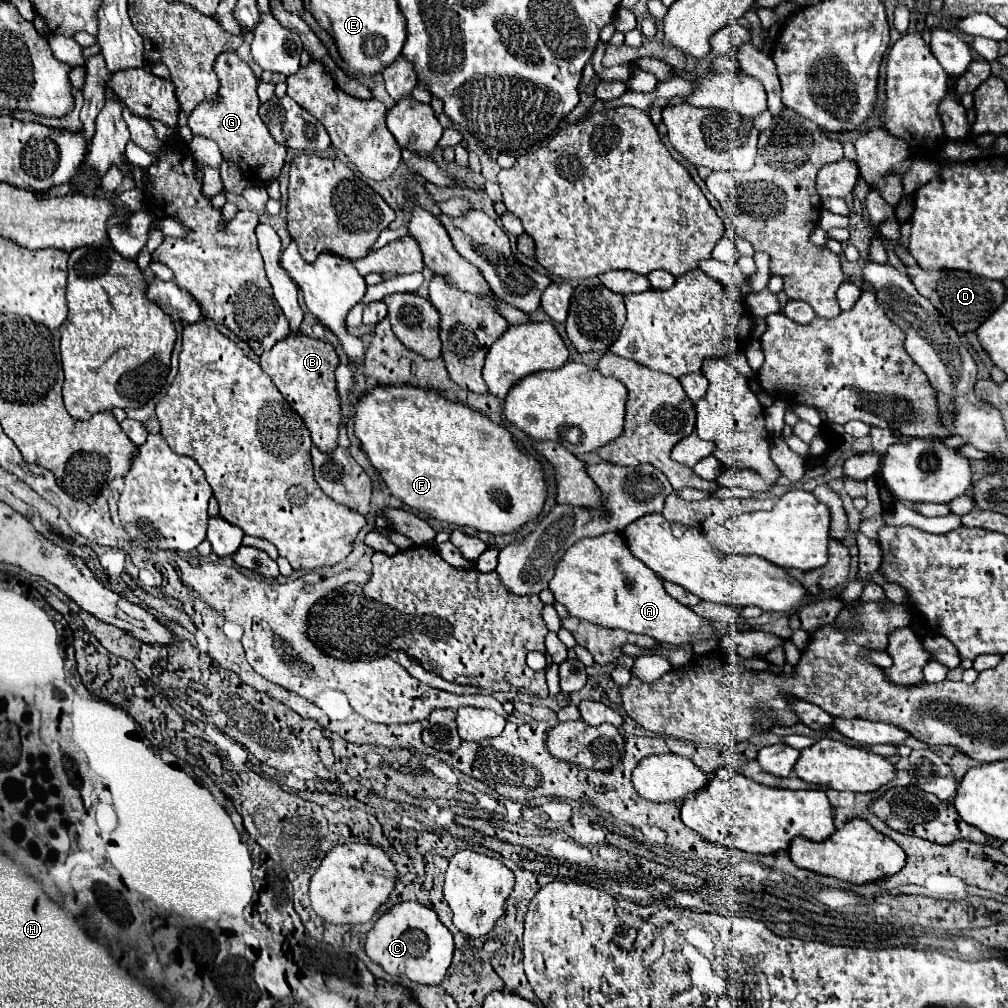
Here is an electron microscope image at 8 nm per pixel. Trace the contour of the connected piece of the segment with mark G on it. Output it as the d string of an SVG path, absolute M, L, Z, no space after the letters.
M224 52L218 56L214 70L220 78L220 98L216 104L202 102L188 116L190 130L194 134L202 134L214 140L220 146L224 160L236 164L244 172L246 180L268 182L270 178L278 178L286 158L286 148L276 140L272 140L266 124L258 116L258 106L260 106L256 94L258 80L252 68L244 60L240 60L236 52Z

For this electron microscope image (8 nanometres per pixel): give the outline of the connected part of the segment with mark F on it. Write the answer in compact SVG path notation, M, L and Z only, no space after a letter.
M412 384L366 390L356 402L354 434L392 496L436 520L472 526L488 534L508 534L536 518L544 506L546 484L542 466L514 444L512 434L502 424L492 422L462 402L450 402L440 390Z

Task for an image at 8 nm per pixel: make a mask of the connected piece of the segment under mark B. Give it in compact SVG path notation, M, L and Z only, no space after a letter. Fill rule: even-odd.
M288 334L284 340L276 342L272 350L260 356L260 366L272 378L288 404L302 416L312 434L314 446L322 452L332 452L336 448L338 426L342 422L340 398L334 382L334 370L338 366L338 354L334 346L324 340Z

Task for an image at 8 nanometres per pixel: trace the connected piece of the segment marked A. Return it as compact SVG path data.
M618 532L578 540L558 562L550 590L570 616L604 628L622 628L674 646L690 646L700 638L720 638L708 620L666 594L662 580L628 552Z

